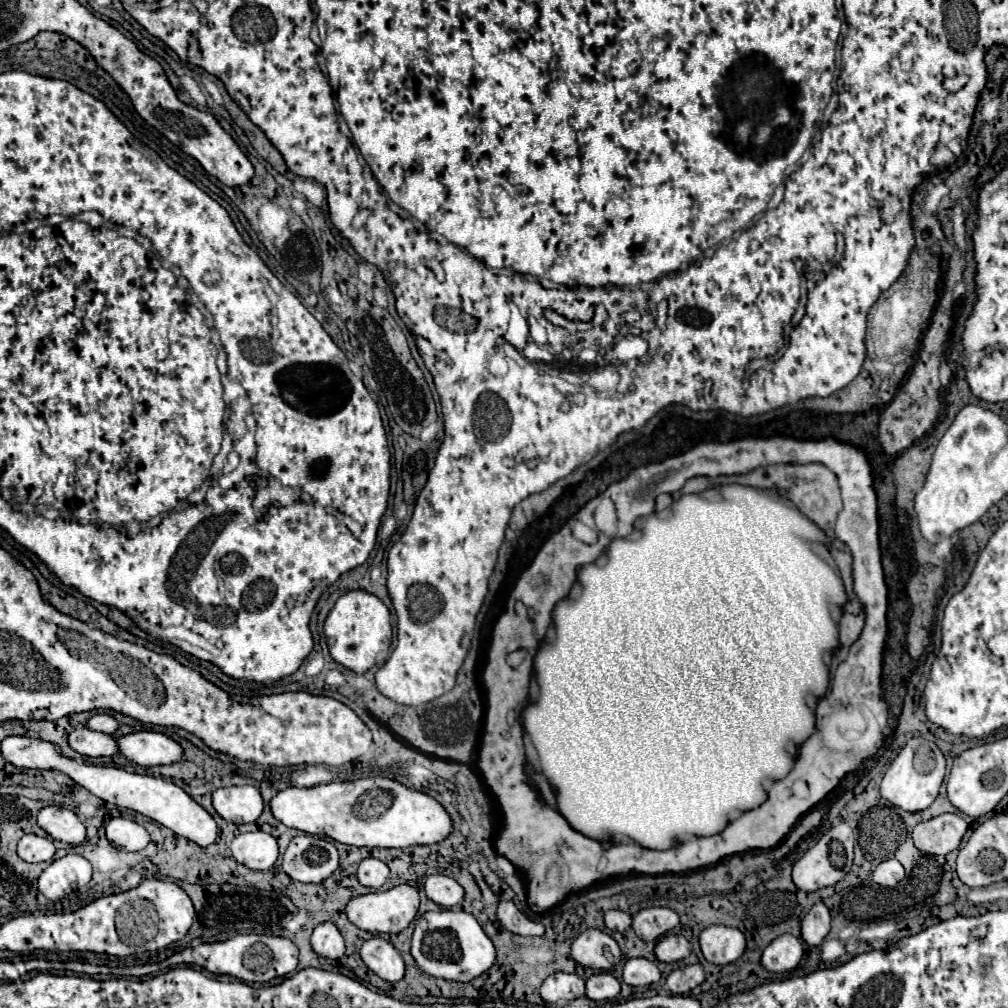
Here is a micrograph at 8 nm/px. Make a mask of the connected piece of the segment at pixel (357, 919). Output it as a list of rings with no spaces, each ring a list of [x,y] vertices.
[[[396,885],[384,893],[368,893],[368,895],[360,895],[348,901],[346,905],[346,915],[348,919],[362,931],[370,931],[370,933],[400,933],[404,931],[416,917],[418,913],[418,891],[410,885]]]

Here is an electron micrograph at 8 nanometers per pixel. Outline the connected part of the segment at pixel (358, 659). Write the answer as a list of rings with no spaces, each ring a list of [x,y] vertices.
[[[362,589],[348,591],[334,603],[332,611],[328,613],[324,621],[324,635],[326,635],[326,643],[332,659],[338,665],[362,675],[364,671],[376,665],[376,657],[380,651],[390,649],[390,643],[392,643],[390,611],[372,593],[366,593]]]

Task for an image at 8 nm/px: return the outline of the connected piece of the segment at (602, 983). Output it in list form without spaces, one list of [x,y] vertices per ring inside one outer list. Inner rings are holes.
[[[596,973],[586,979],[586,997],[594,1001],[614,999],[620,993],[620,981],[610,973]]]

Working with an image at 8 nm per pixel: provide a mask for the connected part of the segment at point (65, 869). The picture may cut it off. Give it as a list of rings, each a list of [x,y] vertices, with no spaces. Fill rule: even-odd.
[[[64,855],[52,861],[40,875],[38,889],[44,897],[58,901],[84,887],[92,879],[92,865],[82,855]]]

